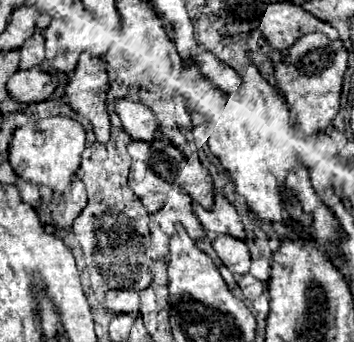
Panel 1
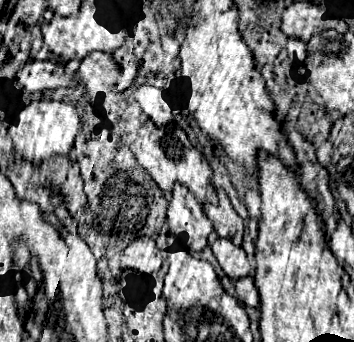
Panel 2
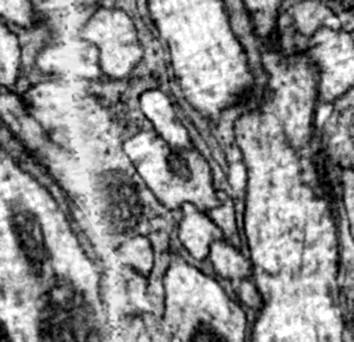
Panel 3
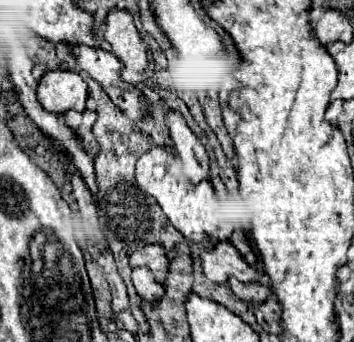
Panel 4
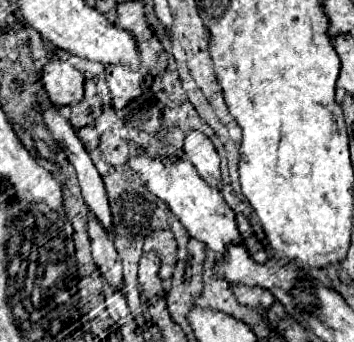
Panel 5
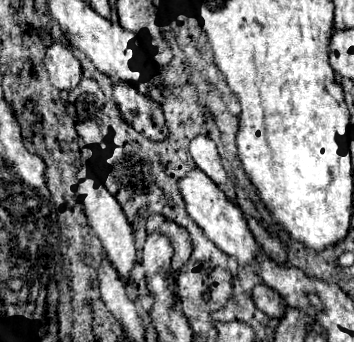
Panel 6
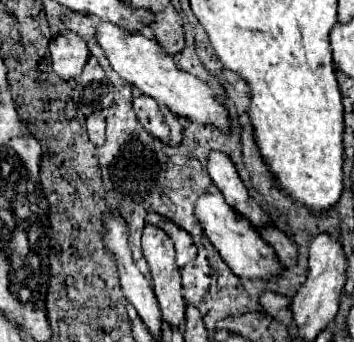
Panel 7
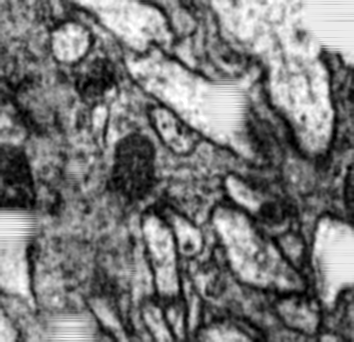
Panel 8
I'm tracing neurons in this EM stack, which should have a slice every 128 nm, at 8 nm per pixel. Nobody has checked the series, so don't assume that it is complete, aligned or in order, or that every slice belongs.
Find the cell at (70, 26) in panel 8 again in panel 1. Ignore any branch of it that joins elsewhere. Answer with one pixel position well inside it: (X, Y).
(48, 152)

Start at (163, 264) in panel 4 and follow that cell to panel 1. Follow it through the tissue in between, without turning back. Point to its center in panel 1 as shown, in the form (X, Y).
(122, 302)

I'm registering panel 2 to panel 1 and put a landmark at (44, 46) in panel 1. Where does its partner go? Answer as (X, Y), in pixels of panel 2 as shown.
(39, 41)

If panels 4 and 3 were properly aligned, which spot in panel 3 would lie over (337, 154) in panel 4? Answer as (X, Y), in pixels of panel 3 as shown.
(332, 142)

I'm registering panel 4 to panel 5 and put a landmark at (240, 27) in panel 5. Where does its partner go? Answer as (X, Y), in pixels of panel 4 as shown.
(236, 29)

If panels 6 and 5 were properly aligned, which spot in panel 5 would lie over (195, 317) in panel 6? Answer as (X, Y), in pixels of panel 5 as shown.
(190, 317)

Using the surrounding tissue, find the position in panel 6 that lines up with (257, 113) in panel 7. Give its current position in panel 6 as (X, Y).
(254, 109)

